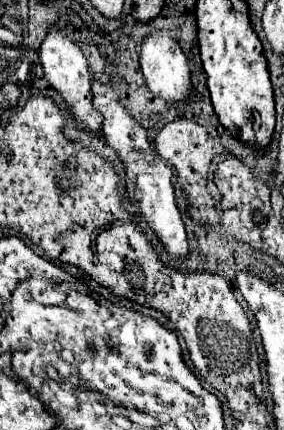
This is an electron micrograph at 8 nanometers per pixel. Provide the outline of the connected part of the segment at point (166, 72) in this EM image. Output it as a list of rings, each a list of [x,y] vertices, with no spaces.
[[[158,29],[152,35],[146,35],[142,39],[140,47],[140,67],[146,79],[148,89],[166,101],[184,101],[190,93],[190,67],[188,57],[184,55],[180,43],[176,37],[170,35],[168,29]]]

